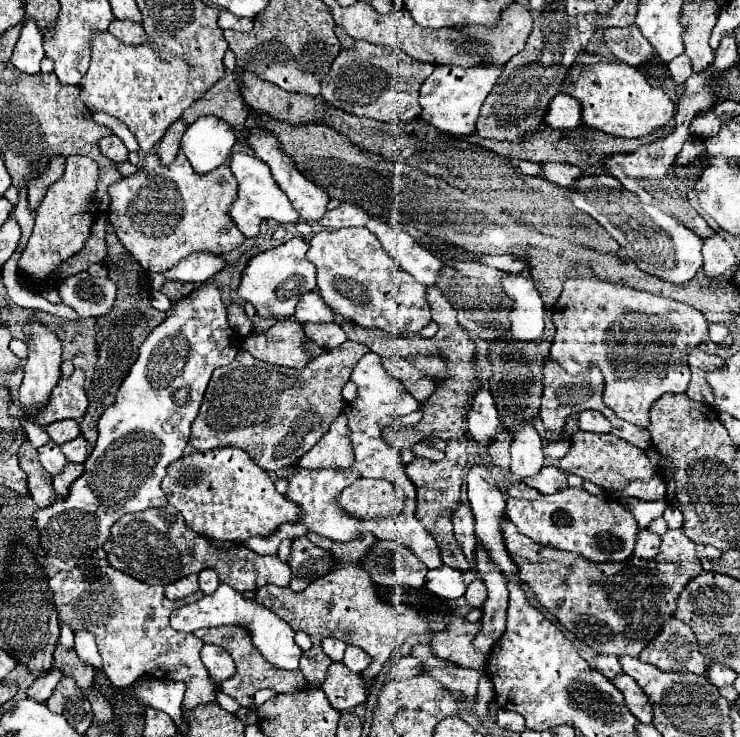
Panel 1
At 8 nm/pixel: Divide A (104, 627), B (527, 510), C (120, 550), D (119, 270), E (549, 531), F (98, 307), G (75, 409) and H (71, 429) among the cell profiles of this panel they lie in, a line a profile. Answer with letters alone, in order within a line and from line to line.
A
B E
C
D
F
G
H

